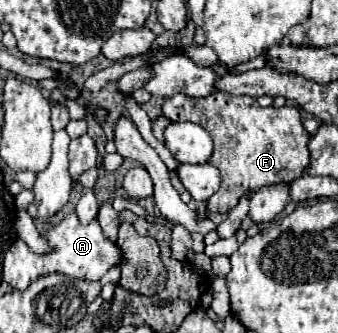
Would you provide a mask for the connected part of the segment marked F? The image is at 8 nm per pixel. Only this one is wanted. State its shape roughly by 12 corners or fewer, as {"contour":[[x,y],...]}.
{"contour":[[213,92],[165,100],[213,138],[207,212],[309,168],[297,108]]}

